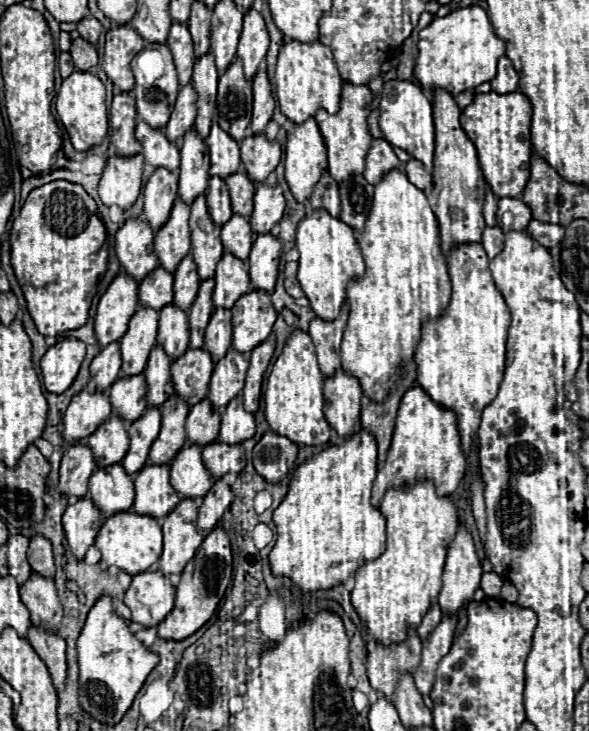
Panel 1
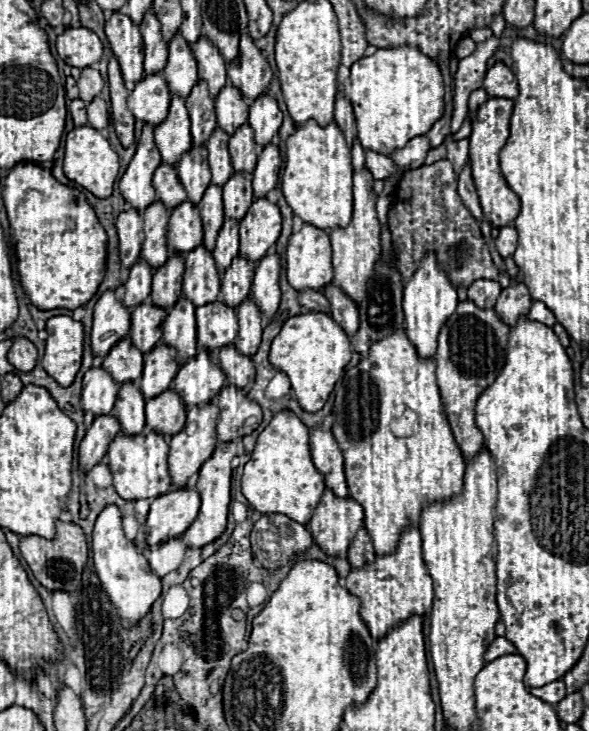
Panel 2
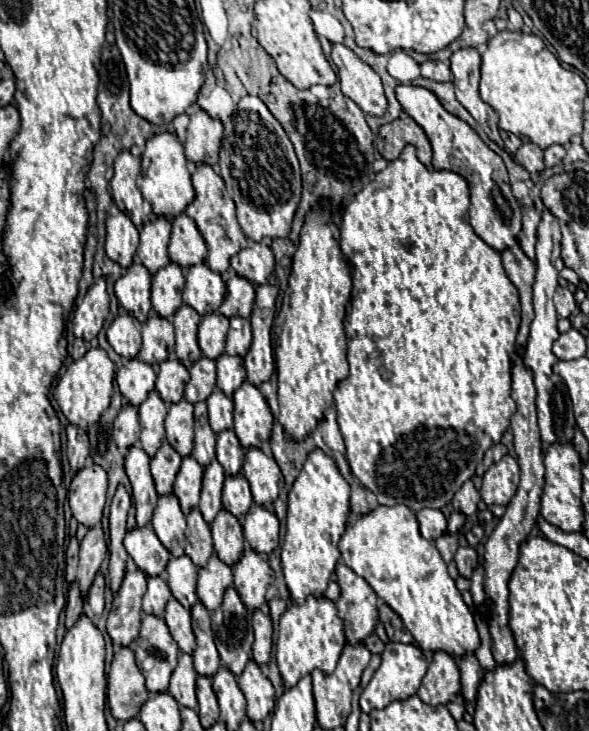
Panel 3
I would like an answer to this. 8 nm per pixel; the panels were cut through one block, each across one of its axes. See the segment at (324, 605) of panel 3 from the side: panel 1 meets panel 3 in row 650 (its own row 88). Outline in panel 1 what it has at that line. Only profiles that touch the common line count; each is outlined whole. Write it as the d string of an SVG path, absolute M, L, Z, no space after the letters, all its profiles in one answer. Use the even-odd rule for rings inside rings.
M286 38L282 48L280 48L280 54L278 54L274 82L276 82L276 94L278 94L280 110L296 124L314 116L314 112L318 108L324 108L328 114L338 112L342 78L338 74L332 50L328 46L322 46L320 40L306 44L306 42Z

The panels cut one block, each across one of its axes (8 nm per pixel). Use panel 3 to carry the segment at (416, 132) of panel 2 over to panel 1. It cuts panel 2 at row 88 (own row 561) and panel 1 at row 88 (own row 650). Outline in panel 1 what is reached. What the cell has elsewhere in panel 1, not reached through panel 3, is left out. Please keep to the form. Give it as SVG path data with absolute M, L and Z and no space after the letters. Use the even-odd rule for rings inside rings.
M480 6L456 8L444 18L434 18L430 26L420 30L418 38L420 54L416 58L414 76L422 88L428 90L444 88L452 94L476 90L476 86L494 78L498 60L506 54L506 42L496 36L486 10Z

